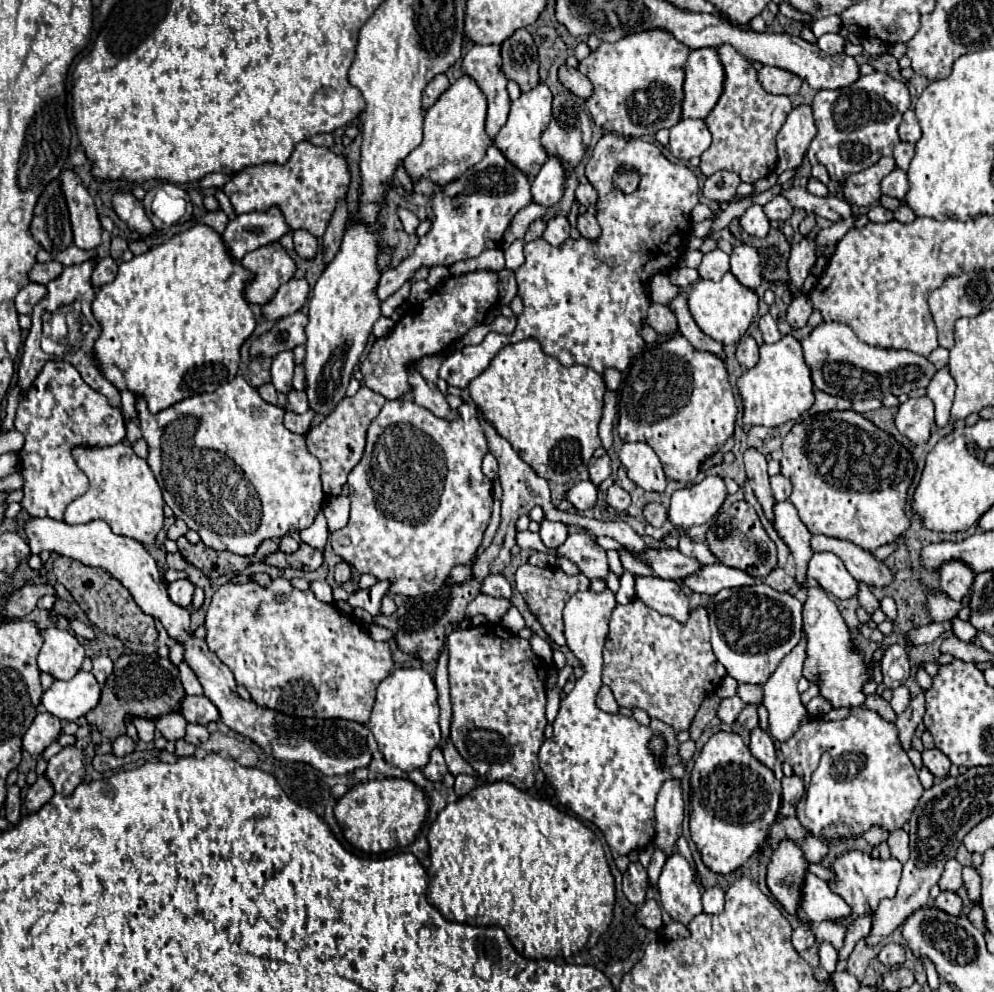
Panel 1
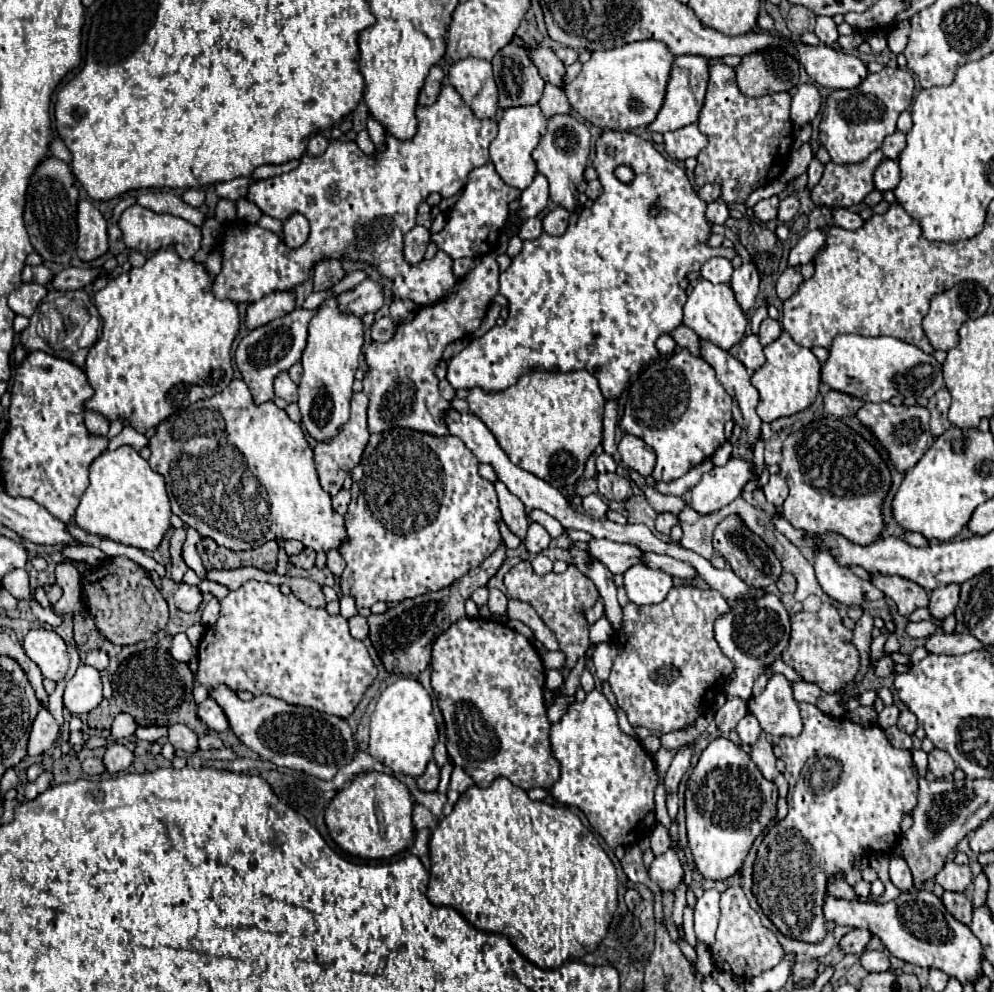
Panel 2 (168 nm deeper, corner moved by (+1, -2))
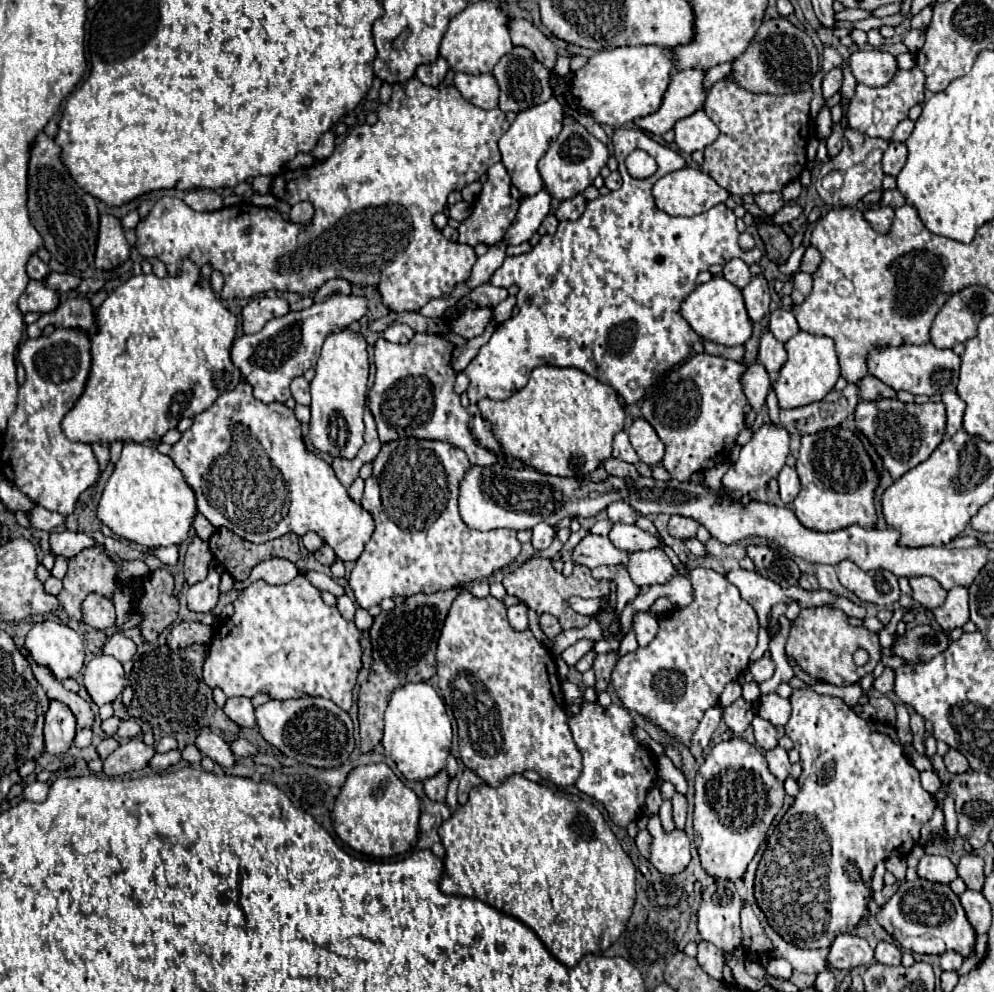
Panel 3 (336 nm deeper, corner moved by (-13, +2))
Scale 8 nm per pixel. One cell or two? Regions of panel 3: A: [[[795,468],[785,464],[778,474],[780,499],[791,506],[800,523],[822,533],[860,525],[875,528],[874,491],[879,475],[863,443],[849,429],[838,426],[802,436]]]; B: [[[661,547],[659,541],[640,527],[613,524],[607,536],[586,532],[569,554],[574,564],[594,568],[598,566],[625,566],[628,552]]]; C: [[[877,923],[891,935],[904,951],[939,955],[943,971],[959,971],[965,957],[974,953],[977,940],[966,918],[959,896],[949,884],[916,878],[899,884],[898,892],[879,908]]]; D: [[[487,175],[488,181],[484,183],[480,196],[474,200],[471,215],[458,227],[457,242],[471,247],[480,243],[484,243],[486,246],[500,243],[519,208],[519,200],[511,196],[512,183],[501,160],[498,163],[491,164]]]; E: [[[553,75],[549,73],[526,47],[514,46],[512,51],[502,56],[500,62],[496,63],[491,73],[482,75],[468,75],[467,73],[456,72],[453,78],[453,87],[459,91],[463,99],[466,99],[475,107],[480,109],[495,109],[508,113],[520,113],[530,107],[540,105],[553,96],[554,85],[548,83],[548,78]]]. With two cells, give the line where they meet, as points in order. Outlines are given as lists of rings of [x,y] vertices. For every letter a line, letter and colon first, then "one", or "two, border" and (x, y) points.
A: two, border (795, 468), (794, 470), (800, 481), (800, 489), (790, 505)
B: two, border (607, 535), (607, 538), (616, 547), (627, 552)
C: two, border (939, 956), (946, 950), (954, 950), (964, 958)
D: one
E: two, border (491, 73), (497, 83), (498, 107)

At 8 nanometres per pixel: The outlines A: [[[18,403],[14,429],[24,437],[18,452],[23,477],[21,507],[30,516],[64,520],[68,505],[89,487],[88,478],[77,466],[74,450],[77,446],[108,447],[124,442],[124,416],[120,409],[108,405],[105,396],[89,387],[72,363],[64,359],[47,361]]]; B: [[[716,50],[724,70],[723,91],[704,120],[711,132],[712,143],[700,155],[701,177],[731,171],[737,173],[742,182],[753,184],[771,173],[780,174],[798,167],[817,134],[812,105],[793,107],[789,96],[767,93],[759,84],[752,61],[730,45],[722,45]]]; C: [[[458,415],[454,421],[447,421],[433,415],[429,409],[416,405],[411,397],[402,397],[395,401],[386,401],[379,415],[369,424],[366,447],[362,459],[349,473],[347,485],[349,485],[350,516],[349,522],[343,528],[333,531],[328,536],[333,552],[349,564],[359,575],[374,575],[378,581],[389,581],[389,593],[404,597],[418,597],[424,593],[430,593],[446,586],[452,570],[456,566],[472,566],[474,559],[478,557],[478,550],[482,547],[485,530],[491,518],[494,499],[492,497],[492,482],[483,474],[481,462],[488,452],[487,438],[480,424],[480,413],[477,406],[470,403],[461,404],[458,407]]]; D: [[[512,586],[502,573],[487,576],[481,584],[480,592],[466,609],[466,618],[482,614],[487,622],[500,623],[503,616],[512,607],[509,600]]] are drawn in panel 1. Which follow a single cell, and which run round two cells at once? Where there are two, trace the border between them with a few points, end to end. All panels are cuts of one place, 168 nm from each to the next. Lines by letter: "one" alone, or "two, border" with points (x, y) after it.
A: one
B: two, border (794, 108), (786, 115), (784, 123), (775, 137), (777, 151), (775, 171)
C: one
D: two, border (480, 592), (494, 596), (508, 599)

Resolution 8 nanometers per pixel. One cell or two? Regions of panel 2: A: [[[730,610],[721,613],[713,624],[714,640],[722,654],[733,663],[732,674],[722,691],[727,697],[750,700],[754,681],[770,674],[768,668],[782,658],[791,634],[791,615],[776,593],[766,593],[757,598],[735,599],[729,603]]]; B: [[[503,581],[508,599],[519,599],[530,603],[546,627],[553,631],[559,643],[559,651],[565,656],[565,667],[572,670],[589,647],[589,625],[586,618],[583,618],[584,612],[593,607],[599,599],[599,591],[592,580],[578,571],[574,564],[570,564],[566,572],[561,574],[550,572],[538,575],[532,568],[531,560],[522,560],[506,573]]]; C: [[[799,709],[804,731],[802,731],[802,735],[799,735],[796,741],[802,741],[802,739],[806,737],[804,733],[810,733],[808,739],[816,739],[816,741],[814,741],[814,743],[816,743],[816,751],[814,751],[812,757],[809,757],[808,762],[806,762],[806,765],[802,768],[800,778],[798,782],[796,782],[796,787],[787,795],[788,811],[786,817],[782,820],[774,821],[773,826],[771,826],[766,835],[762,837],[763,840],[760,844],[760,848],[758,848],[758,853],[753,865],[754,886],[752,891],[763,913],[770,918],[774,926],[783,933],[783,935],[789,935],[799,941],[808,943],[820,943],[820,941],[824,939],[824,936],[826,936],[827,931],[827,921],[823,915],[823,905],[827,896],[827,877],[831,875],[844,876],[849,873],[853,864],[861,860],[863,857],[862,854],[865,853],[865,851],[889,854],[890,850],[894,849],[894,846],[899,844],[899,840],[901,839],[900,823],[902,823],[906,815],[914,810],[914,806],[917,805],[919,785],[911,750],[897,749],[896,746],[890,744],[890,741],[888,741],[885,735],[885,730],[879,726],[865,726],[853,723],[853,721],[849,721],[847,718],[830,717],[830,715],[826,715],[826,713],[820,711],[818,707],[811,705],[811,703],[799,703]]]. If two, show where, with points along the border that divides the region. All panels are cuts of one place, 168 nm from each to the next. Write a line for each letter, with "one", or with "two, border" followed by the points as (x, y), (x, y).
A: one
B: one
C: one

